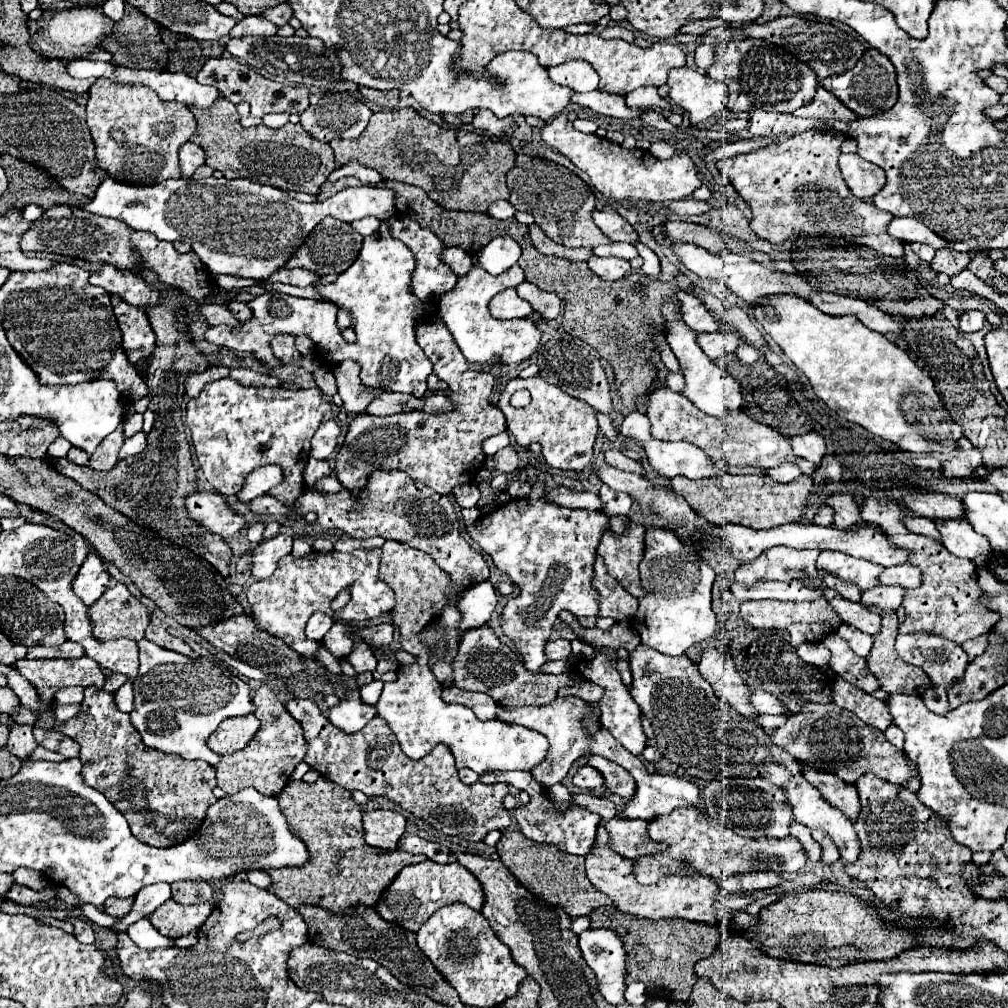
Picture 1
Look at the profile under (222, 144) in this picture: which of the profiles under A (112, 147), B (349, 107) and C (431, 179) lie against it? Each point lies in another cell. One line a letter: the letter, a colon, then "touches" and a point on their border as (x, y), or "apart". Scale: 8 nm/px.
A: touches (196, 122)
B: touches (312, 135)
C: touches (333, 154)

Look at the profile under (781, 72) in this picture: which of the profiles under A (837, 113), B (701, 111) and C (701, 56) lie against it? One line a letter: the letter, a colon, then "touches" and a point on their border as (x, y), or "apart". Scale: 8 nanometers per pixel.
A: touches (809, 102)
B: touches (724, 84)
C: touches (714, 56)

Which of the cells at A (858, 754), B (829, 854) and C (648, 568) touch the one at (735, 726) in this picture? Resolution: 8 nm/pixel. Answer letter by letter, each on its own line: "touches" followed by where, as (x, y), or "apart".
A: touches (785, 750)
B: touches (831, 839)
C: touches (660, 651)

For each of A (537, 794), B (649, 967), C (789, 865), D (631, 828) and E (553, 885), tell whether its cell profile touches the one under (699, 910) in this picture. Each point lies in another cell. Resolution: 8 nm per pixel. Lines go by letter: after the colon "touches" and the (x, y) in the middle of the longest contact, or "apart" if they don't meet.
A: touches (596, 827)
B: touches (669, 918)
C: touches (673, 873)
D: touches (611, 842)
E: touches (596, 887)

